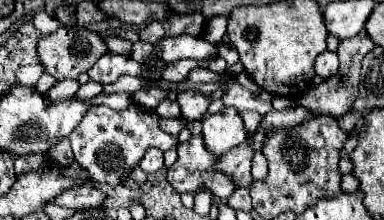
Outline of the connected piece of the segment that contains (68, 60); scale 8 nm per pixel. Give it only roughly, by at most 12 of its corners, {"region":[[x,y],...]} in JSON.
{"region":[[59,27],[37,41],[45,71],[77,79],[107,45],[95,31]]}

